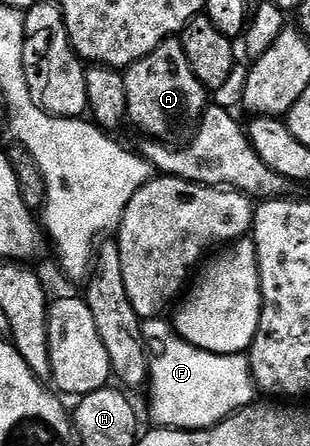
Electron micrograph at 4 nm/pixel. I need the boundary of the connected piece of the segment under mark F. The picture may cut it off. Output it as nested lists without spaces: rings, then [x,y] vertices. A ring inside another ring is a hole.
[[[179,338],[171,339],[165,342],[164,349],[157,356],[155,353],[150,364],[153,425],[177,430],[215,428],[217,424],[227,420],[233,412],[249,407],[257,399],[258,389],[252,383],[252,368],[248,364],[247,355],[223,356],[195,348],[193,344]]]

